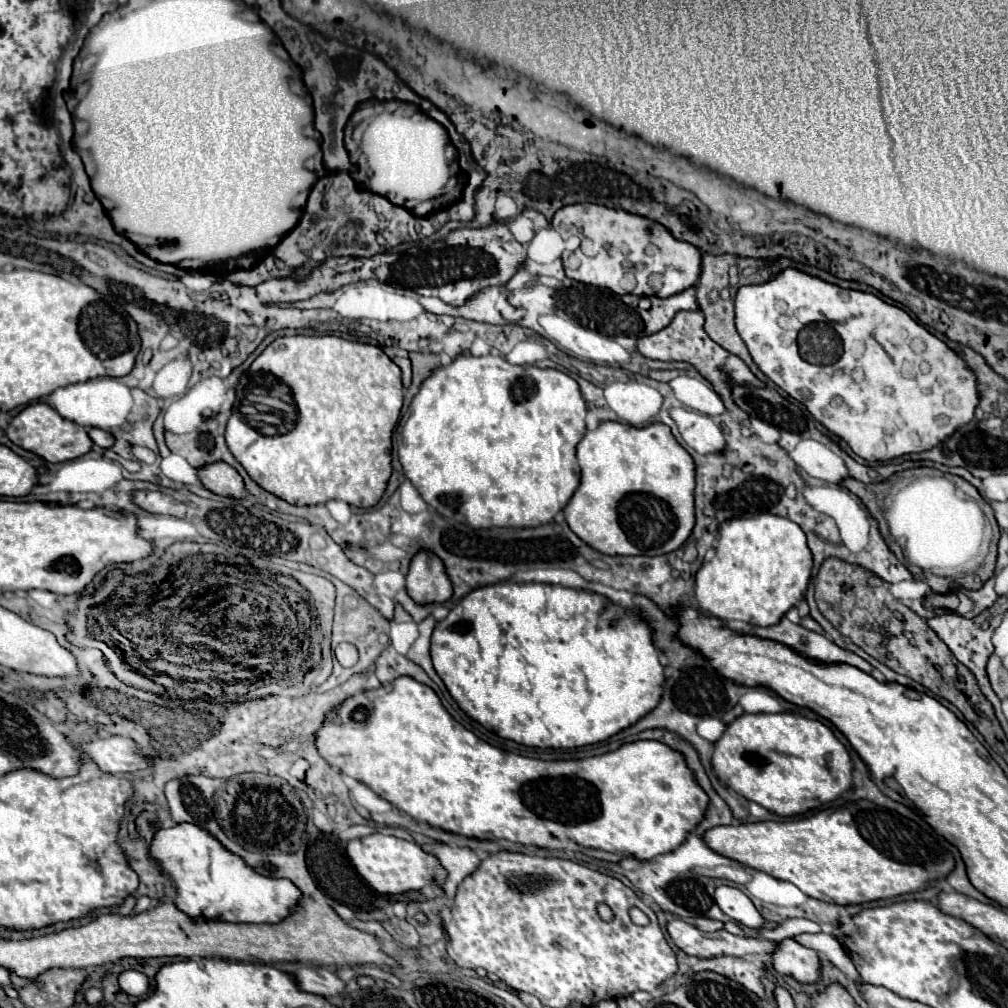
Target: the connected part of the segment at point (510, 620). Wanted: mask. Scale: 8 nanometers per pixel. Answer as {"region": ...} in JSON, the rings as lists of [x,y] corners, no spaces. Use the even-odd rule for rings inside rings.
{"region":[[[499,582],[499,584],[483,586],[479,590],[469,592],[449,612],[449,616],[435,626],[431,636],[431,660],[439,678],[445,682],[449,694],[467,716],[477,720],[487,730],[499,734],[501,738],[513,740],[523,746],[533,746],[533,748],[579,748],[579,746],[607,740],[619,730],[633,726],[641,716],[645,716],[659,704],[659,698],[663,694],[663,680],[665,680],[663,666],[659,664],[659,650],[653,646],[651,630],[641,618],[637,618],[635,614],[629,614],[625,608],[613,604],[605,596],[589,594],[573,588],[551,586],[551,584],[535,584],[535,582],[527,582],[527,584]]]}

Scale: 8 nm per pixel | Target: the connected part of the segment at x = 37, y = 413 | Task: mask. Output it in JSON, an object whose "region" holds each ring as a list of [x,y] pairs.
{"region":[[[37,402],[37,404],[29,404],[25,410],[21,410],[9,424],[9,428],[5,430],[9,440],[41,458],[45,458],[51,464],[59,464],[59,462],[67,462],[67,460],[75,460],[83,454],[87,454],[93,448],[93,442],[87,434],[87,430],[71,420],[61,418],[49,404]]]}

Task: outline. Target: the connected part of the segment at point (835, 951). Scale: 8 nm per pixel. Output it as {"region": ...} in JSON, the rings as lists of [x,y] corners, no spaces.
{"region":[[[819,932],[819,934],[799,934],[799,936],[795,936],[795,940],[805,944],[805,946],[809,946],[809,948],[813,948],[813,950],[817,950],[819,954],[827,956],[841,972],[845,972],[851,980],[859,982],[859,974],[857,974],[855,966],[853,966],[853,962],[849,960],[847,952],[843,950],[843,946],[833,936],[829,936],[825,932]]]}

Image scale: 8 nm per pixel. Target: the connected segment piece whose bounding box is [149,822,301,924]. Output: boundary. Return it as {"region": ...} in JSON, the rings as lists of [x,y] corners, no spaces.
{"region":[[[153,822],[151,828],[153,840],[149,856],[159,864],[161,872],[171,878],[175,888],[175,906],[189,918],[197,922],[225,920],[233,924],[277,924],[277,920],[285,920],[285,916],[297,908],[301,890],[291,880],[267,878],[253,872],[241,856],[229,852],[211,832],[205,832],[205,828],[189,822],[169,828]]]}

